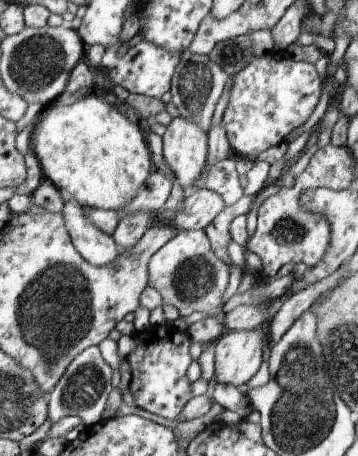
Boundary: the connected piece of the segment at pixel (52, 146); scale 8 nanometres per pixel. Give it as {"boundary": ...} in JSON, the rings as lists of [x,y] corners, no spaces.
{"boundary":[[[83,97],[71,105],[48,105],[38,115],[31,145],[39,159],[43,178],[71,193],[84,209],[119,211],[137,193],[151,173],[151,155],[137,123],[99,97]]]}

